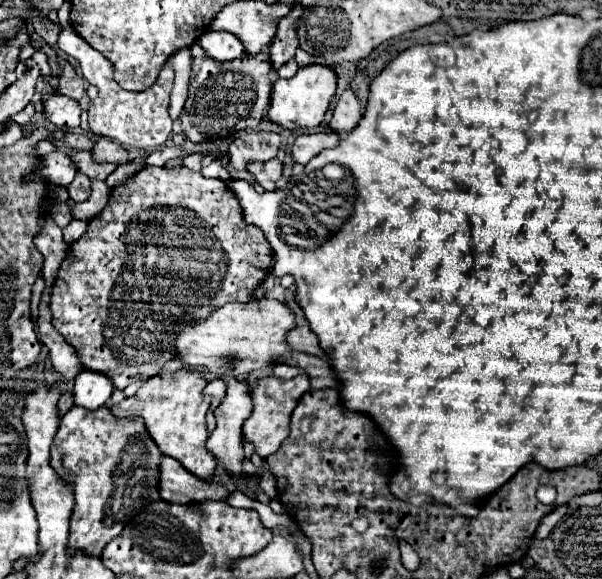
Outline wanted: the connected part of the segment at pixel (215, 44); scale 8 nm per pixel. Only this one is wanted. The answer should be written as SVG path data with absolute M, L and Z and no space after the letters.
M207 32L199 38L199 44L217 62L227 62L231 58L239 58L239 54L245 52L245 46L241 44L241 40L235 38L235 34L231 34L231 32Z

